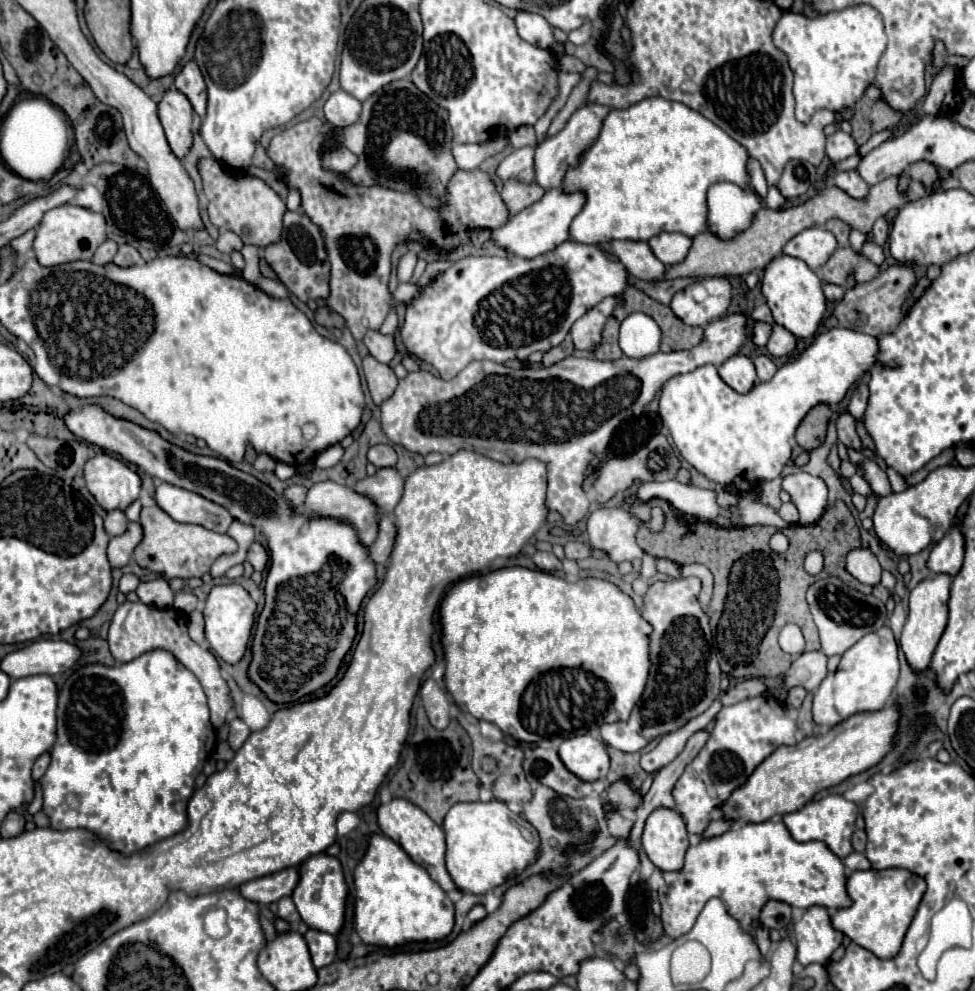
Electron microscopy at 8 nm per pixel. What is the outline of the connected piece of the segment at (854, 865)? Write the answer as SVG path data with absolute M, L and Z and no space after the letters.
M852 852L852 854L844 860L844 864L846 864L850 870L868 870L868 868L870 868L868 858L866 858L864 854L860 854L860 852Z

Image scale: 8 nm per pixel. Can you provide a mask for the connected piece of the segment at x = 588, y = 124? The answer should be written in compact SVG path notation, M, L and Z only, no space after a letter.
M584 104L584 106L580 106L580 108L570 116L570 120L566 122L566 126L564 126L556 136L552 136L552 138L548 138L548 140L544 140L542 144L536 146L536 156L534 156L536 182L538 182L544 190L560 188L562 178L564 178L564 174L566 174L566 168L572 166L572 164L576 164L578 158L580 158L580 154L582 154L582 150L588 148L588 146L596 140L596 136L598 136L598 132L600 132L600 124L602 124L602 120L604 120L604 116L606 116L608 110L610 110L610 108L602 106L602 104Z

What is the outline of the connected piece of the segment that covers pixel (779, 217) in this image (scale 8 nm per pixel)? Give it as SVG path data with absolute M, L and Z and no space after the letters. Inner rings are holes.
M890 176L890 178L882 180L880 184L872 186L866 200L854 200L846 192L842 192L840 188L828 186L816 198L812 198L810 202L806 202L802 206L786 208L786 210L778 210L778 212L770 210L770 208L762 208L756 214L754 224L746 232L732 238L730 242L718 240L716 236L712 236L708 232L702 232L702 234L694 236L694 244L692 244L686 260L682 264L668 266L666 278L678 278L678 276L742 276L744 272L760 272L768 266L770 260L774 260L782 252L784 244L790 238L794 238L798 232L802 232L804 228L824 226L826 220L840 218L846 224L850 224L852 228L860 230L862 234L868 234L872 230L872 224L880 216L884 216L886 212L890 212L894 208L900 208L900 206L904 206L912 200L918 200L922 196L926 196L926 190L916 180L910 182L908 196L898 194L898 178L896 176ZM746 256L748 256L748 270L746 270Z

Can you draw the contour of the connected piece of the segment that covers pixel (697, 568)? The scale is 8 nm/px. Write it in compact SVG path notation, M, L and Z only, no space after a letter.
M686 564L682 566L682 576L698 576L702 580L700 602L702 606L708 606L712 598L712 572L704 564Z

